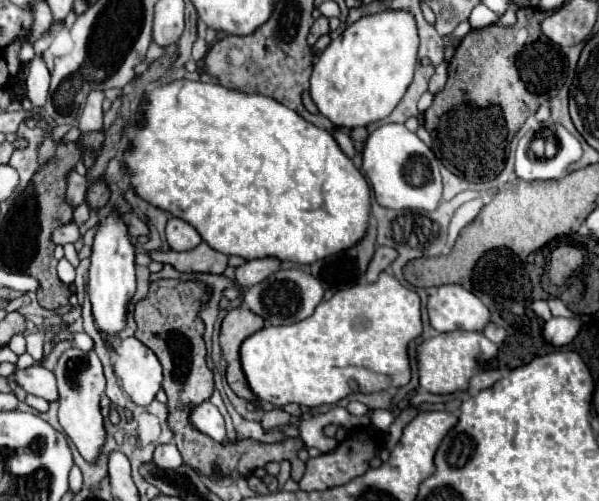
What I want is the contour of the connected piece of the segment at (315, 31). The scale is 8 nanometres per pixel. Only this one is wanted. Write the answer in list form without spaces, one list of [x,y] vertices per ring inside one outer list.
[[[319,17],[319,19],[313,23],[313,27],[311,27],[309,43],[315,45],[315,41],[317,41],[321,35],[325,35],[325,33],[329,33],[329,21],[327,21],[327,17]]]

